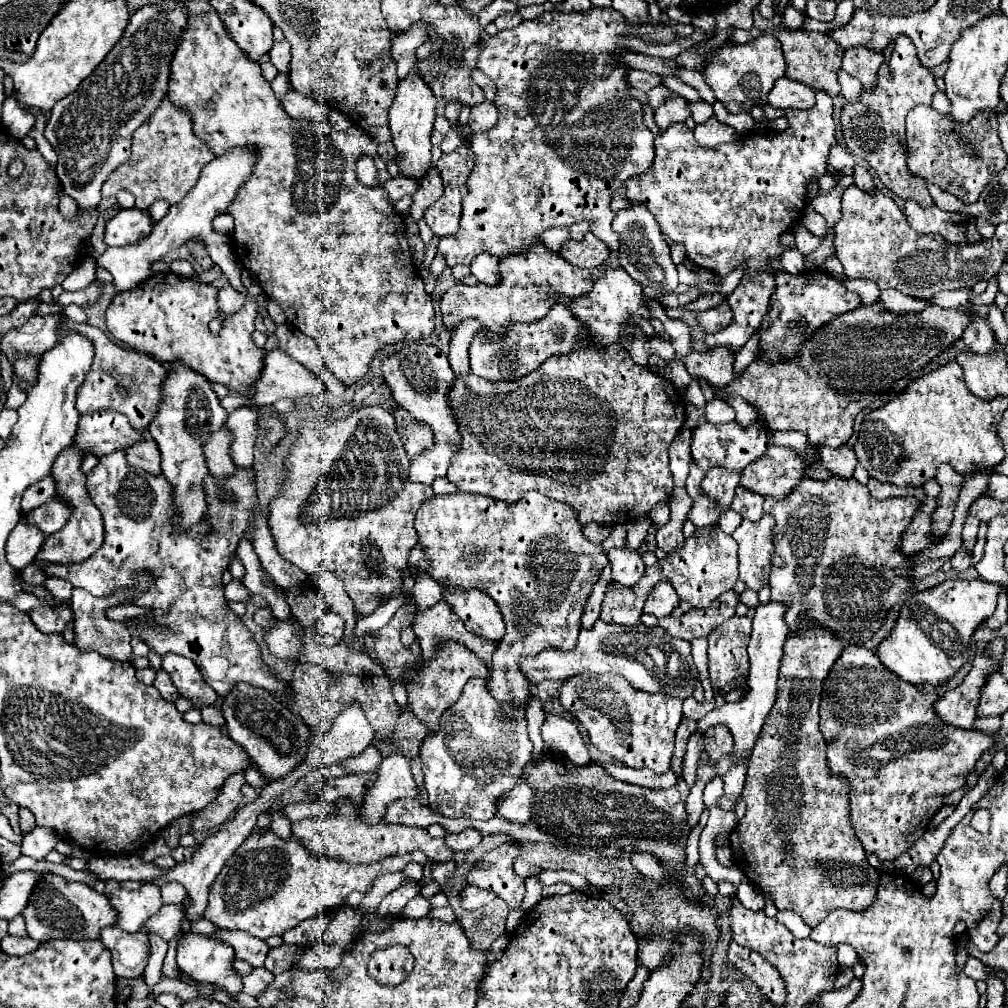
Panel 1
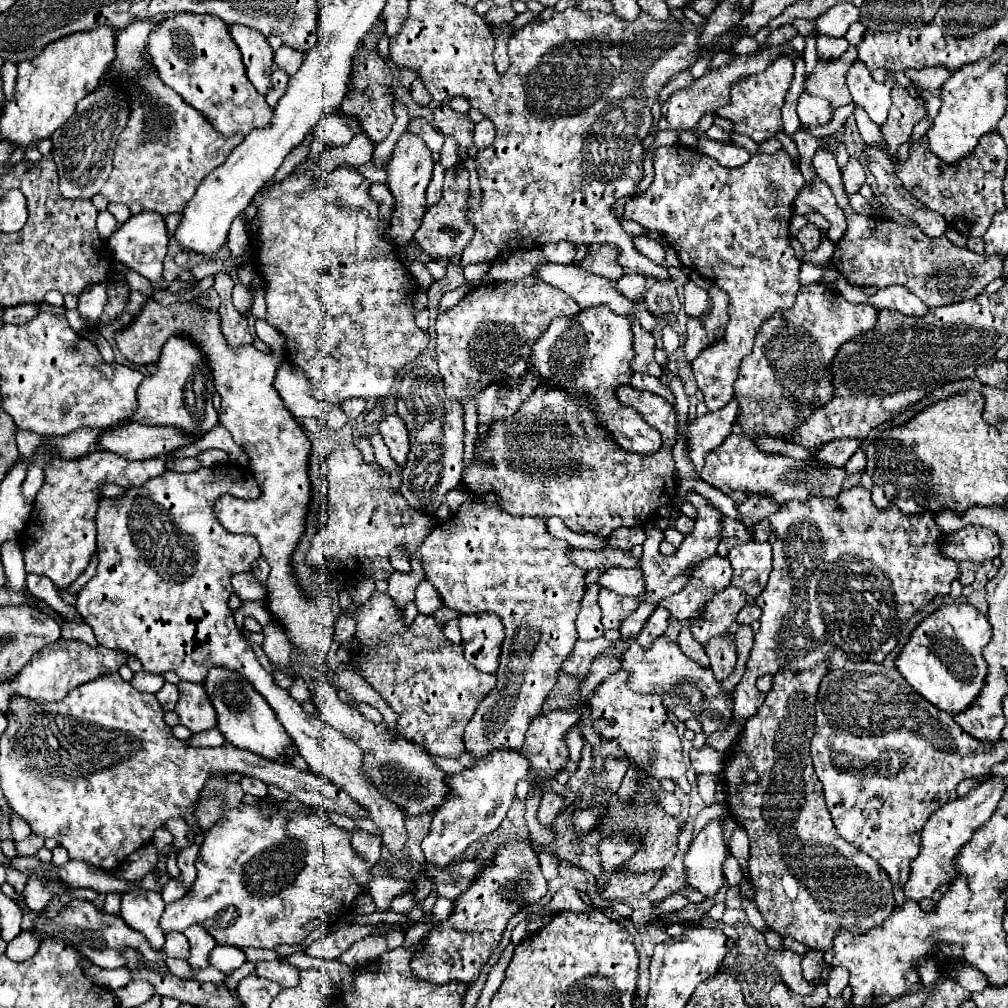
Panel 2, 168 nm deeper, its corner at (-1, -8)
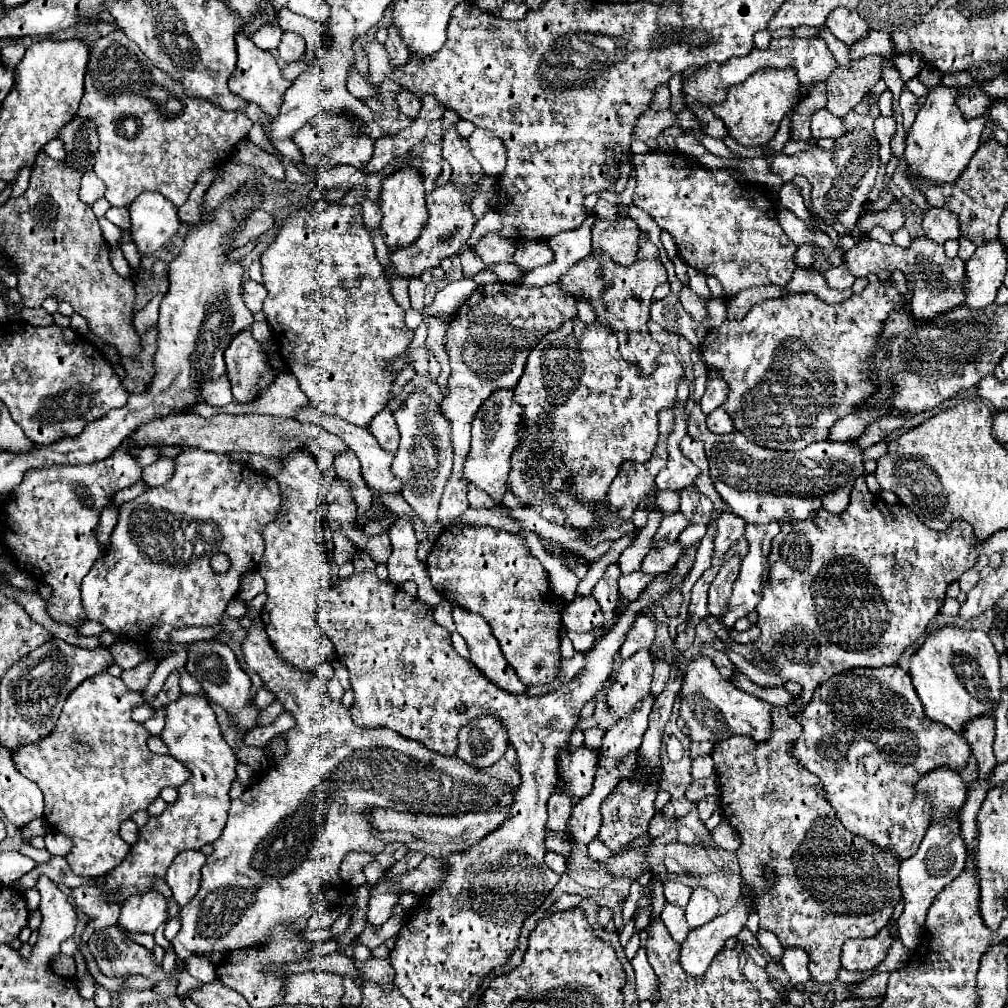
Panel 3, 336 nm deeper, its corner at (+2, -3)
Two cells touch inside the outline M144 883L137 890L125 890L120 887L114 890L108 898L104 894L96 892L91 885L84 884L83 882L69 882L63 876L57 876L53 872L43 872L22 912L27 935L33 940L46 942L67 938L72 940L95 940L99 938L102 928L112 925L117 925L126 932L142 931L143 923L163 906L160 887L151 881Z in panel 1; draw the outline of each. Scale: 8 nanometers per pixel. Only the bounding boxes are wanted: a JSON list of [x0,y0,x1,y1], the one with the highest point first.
[[22,872,117,942],[109,881,163,932]]

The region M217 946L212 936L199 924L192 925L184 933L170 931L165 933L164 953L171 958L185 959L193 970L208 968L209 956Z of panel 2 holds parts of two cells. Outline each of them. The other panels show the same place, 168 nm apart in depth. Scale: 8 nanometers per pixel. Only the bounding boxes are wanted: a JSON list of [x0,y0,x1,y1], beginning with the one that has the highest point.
[[183,924,217,970],[164,931,189,959]]

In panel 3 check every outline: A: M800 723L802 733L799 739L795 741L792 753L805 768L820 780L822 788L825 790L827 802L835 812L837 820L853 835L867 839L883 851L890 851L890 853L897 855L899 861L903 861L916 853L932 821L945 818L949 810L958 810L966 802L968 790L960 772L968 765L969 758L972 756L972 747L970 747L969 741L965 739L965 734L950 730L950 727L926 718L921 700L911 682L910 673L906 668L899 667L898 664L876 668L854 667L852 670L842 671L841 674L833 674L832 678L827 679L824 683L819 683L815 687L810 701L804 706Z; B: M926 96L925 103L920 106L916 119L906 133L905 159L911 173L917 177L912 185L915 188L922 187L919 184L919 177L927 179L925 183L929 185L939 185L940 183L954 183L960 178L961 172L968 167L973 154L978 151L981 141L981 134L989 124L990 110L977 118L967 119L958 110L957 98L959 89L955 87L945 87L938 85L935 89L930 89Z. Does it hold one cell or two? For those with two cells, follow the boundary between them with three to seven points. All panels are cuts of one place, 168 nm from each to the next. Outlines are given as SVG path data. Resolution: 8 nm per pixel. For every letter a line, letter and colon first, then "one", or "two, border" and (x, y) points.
A: two, border (959, 772), (948, 766), (939, 766), (914, 785), (931, 802), (932, 820)
B: one

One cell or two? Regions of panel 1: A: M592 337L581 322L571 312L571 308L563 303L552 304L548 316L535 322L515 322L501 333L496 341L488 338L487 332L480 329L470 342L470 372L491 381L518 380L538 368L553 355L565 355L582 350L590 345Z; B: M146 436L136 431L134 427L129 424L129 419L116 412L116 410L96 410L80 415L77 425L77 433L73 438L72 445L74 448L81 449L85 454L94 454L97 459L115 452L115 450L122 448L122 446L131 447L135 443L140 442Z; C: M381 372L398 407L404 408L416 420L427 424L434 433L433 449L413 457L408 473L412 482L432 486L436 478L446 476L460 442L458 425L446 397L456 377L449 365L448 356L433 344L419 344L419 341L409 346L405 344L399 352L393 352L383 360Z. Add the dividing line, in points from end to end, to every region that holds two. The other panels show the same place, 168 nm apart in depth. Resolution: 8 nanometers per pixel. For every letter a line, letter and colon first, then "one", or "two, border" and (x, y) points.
A: one
B: one
C: one

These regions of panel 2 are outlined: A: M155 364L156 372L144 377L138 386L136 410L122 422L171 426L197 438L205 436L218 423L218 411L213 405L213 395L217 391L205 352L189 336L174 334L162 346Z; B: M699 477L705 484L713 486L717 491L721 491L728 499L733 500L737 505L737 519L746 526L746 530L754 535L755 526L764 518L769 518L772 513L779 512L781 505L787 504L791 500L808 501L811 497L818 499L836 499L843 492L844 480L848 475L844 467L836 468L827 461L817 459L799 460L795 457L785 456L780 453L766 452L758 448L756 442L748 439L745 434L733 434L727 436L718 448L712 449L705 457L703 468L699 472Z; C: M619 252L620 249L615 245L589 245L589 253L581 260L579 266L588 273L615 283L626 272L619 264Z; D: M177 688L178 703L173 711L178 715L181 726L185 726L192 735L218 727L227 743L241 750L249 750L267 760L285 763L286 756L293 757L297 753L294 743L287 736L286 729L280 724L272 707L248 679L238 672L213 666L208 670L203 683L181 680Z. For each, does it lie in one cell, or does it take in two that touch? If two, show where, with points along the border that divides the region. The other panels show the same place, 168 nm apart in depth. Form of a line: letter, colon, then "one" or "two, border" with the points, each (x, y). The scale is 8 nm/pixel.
A: one
B: two, border (737, 505), (753, 494), (767, 496), (780, 505)
C: one
D: two, border (203, 683), (204, 691), (216, 712), (217, 726)

